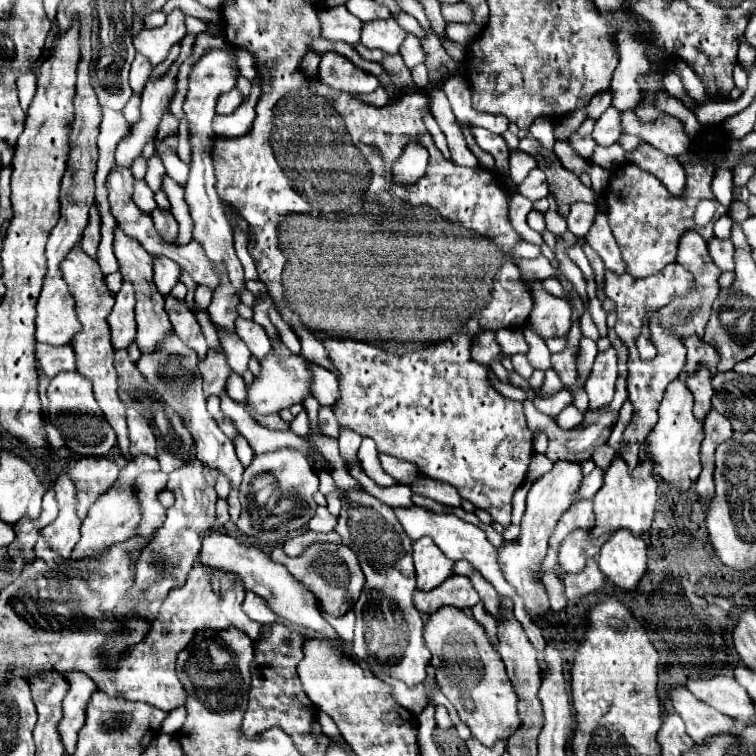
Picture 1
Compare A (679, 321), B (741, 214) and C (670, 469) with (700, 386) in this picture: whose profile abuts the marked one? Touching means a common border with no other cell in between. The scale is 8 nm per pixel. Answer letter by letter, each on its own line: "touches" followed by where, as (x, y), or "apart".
A: apart
B: apart
C: touches (692, 400)

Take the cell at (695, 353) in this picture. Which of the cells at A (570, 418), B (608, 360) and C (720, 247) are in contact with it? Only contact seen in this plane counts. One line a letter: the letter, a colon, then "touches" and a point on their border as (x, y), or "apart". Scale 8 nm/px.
A: apart
B: apart
C: apart

